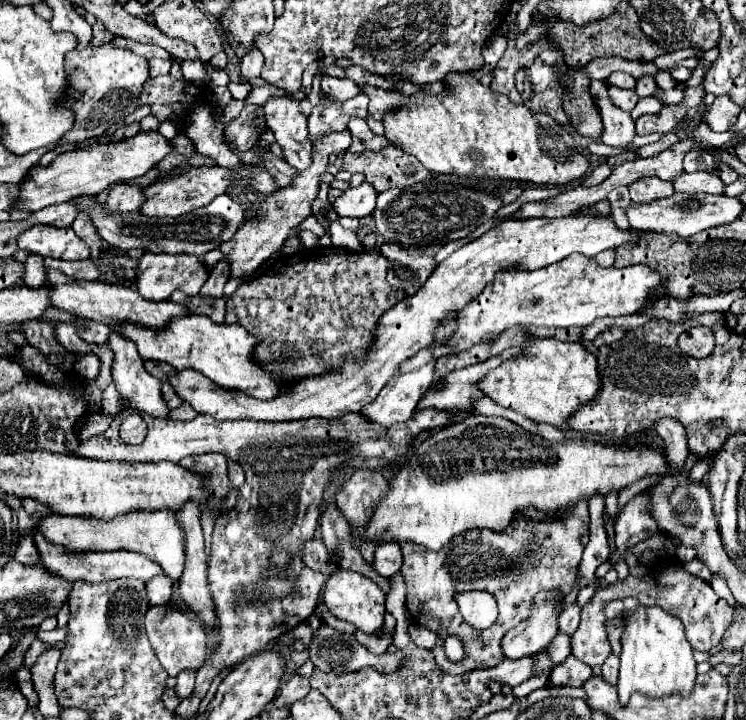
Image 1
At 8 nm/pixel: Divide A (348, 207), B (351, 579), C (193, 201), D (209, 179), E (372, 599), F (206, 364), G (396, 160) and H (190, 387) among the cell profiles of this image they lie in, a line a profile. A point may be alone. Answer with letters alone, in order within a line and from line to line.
A
B E
C D
F
G
H

